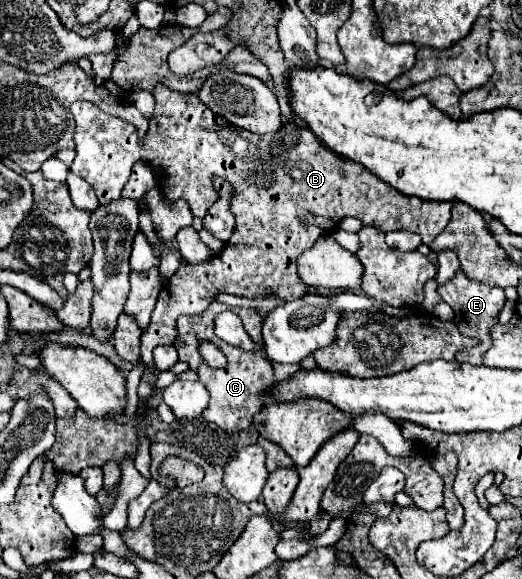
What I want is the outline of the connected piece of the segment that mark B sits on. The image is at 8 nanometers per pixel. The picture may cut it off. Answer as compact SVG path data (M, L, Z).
M156 85L152 91L156 99L156 109L150 119L148 133L144 137L138 135L136 127L130 123L124 123L112 115L106 115L100 111L94 103L88 101L76 101L70 111L76 119L76 159L72 163L72 171L84 177L96 191L98 201L110 203L120 197L128 175L132 171L132 165L136 161L144 161L152 167L158 187L162 193L170 199L186 199L190 211L194 217L204 217L208 207L218 199L218 191L212 185L212 175L226 179L234 193L230 209L236 217L236 231L232 239L226 241L226 247L216 253L212 259L208 259L202 265L190 265L186 261L180 263L178 273L172 275L164 289L160 291L160 299L156 303L156 309L152 313L152 321L148 329L142 333L142 363L148 365L148 369L154 375L154 383L160 375L160 371L154 365L154 347L158 345L172 345L176 339L176 319L180 315L200 315L206 311L206 307L212 303L212 297L216 293L232 293L232 295L244 295L244 297L266 297L266 295L278 295L282 299L298 299L306 295L308 285L300 281L300 275L296 271L298 257L312 245L316 245L316 239L322 235L330 235L338 229L338 223L344 217L356 217L364 225L376 227L380 231L414 231L422 237L422 241L428 245L432 239L446 227L450 221L450 207L452 203L424 203L416 197L404 197L388 183L382 183L378 177L374 177L370 171L366 171L362 165L356 165L352 161L346 161L342 157L336 157L328 147L324 147L316 135L308 127L300 127L298 123L284 123L280 131L268 133L268 135L256 135L250 131L244 131L240 127L234 127L224 117L214 115L196 95L184 95L178 91L172 91L164 85Z

